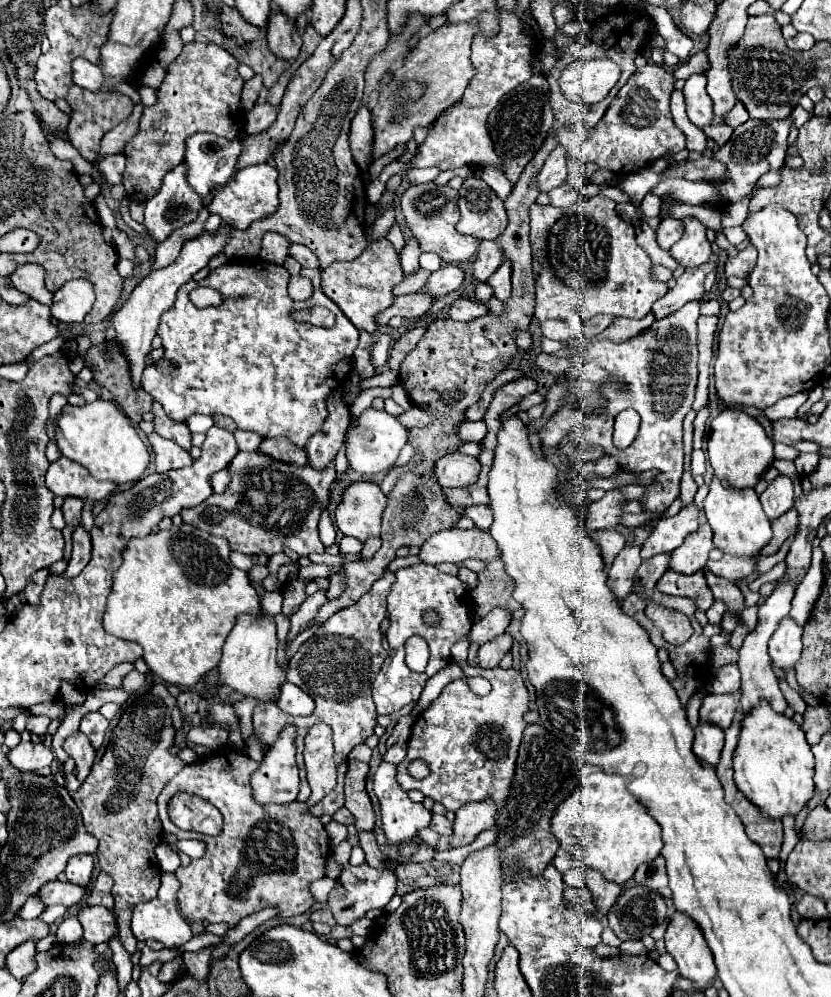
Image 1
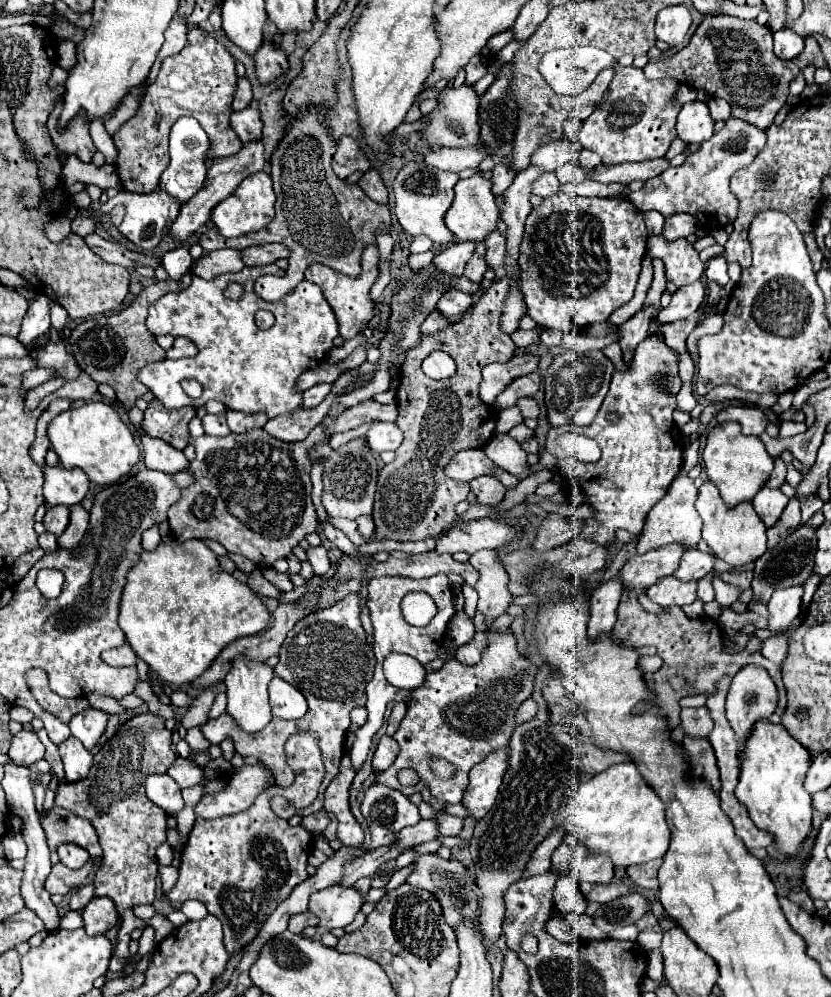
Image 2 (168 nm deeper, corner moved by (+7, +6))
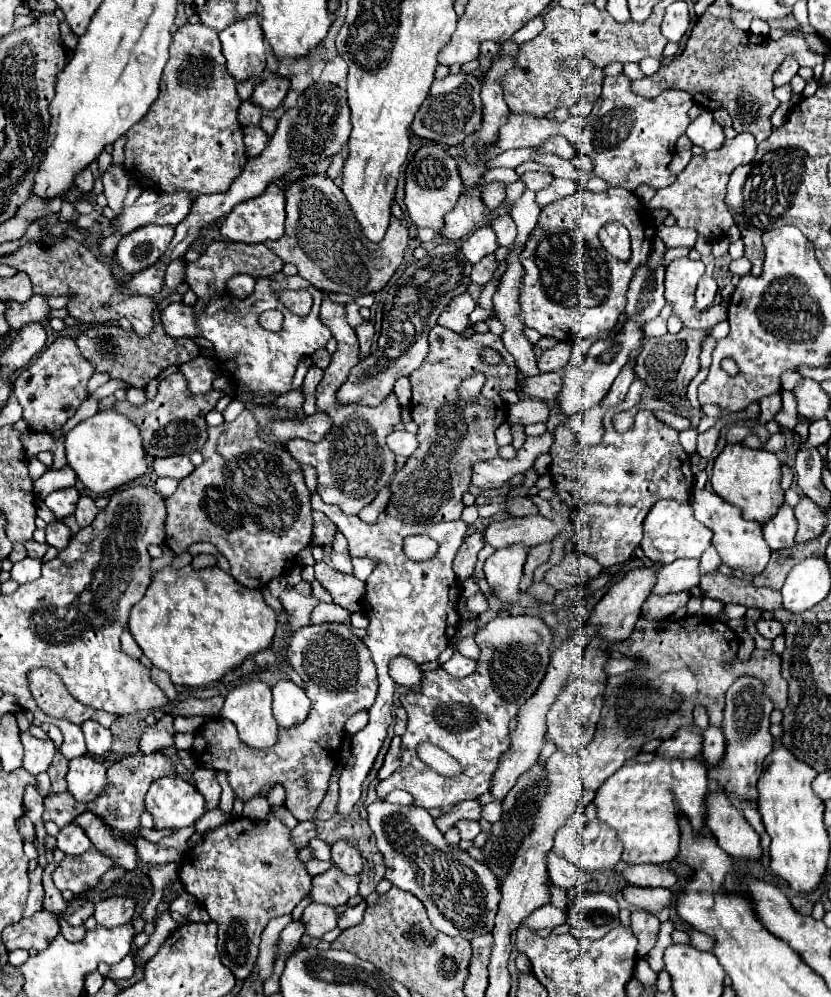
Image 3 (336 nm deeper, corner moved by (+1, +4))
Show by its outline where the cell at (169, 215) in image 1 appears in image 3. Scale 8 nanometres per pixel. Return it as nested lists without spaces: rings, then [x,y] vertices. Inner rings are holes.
[[[160,224],[140,226],[120,240],[116,248],[118,262],[126,272],[136,274],[152,266],[164,254],[172,238],[174,238],[174,226],[160,226]]]

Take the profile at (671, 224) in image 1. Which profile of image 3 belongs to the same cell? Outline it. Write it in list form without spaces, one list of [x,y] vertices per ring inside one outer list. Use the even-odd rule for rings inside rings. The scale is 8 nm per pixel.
[[[660,226],[658,236],[666,244],[666,248],[676,248],[676,246],[694,246],[696,242],[696,230],[692,228],[680,228],[680,226]]]

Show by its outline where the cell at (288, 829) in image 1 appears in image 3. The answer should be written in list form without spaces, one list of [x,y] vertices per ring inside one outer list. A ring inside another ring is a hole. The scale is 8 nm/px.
[[[270,810],[264,820],[234,818],[232,822],[206,832],[182,860],[180,882],[184,884],[184,890],[192,894],[218,924],[218,950],[222,954],[224,966],[228,966],[236,978],[246,980],[252,974],[260,936],[268,920],[290,914],[296,904],[312,890],[312,878],[306,872],[306,864],[298,860],[298,852],[300,848],[292,842],[290,828],[286,828],[284,822]]]

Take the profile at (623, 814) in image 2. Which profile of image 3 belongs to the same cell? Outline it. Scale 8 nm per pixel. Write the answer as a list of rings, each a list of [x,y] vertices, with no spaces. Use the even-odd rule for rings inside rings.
[[[654,758],[652,762],[646,762],[646,764],[640,764],[640,762],[624,764],[616,774],[612,774],[600,786],[600,790],[596,792],[594,804],[596,804],[598,820],[614,828],[618,838],[624,842],[622,860],[626,864],[646,864],[646,862],[662,864],[662,862],[670,862],[678,854],[679,818],[688,818],[690,822],[694,822],[696,830],[704,828],[704,794],[706,792],[708,792],[708,774],[700,762],[680,760],[680,758],[670,758],[670,760]]]

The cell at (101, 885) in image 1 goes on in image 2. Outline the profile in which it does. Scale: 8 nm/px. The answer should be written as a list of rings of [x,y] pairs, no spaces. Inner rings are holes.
[[[84,884],[82,888],[78,888],[78,892],[72,896],[70,900],[70,910],[82,912],[82,908],[86,908],[86,904],[94,898],[94,886],[92,884]]]

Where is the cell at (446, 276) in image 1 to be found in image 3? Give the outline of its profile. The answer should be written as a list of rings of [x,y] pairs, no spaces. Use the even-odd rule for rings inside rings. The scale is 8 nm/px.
[[[490,226],[476,230],[466,242],[462,242],[462,254],[466,256],[466,260],[470,264],[476,264],[486,254],[494,254],[496,248],[498,248],[496,234]]]

